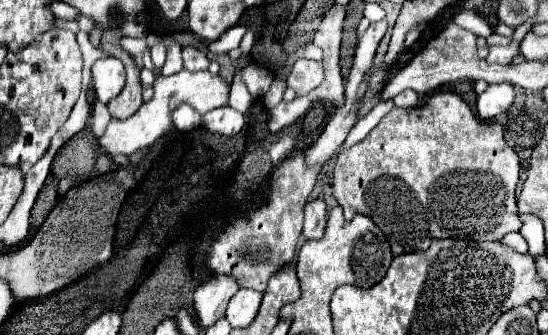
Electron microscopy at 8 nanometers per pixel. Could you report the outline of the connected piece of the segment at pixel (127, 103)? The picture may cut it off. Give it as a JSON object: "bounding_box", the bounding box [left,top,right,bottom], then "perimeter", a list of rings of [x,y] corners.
{"bounding_box":[106,45,142,119],"perimeter":[[[120,45],[118,47],[106,47],[106,51],[108,51],[108,55],[122,59],[122,63],[126,67],[126,73],[128,73],[128,79],[126,79],[126,85],[124,85],[122,93],[108,103],[108,111],[114,119],[128,119],[142,105],[142,89],[140,89],[140,81],[138,81],[140,71],[136,71],[134,63],[130,61],[130,57],[126,55],[126,51]]]}

